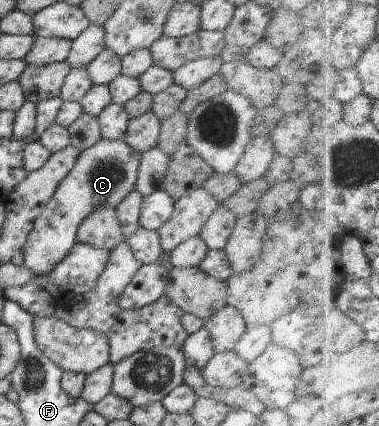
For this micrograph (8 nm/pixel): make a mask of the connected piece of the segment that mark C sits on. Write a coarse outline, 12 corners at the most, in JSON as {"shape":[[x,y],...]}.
{"shape":[[100,139],[36,219],[24,266],[51,273],[83,220],[135,189],[142,154]]}

